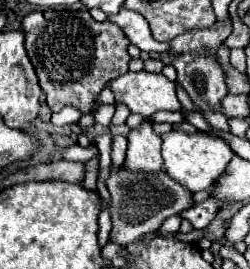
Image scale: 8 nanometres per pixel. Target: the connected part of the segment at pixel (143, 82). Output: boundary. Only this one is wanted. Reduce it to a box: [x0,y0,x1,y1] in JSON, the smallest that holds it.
[108,71,180,117]

